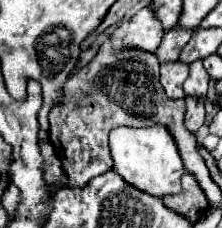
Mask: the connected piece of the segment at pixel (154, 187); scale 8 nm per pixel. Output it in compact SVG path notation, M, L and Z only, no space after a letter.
M163 126L151 128L115 128L109 134L109 150L113 158L113 170L137 190L143 190L155 198L163 198L165 194L181 192L181 176L185 174L181 156L173 142L173 136Z

